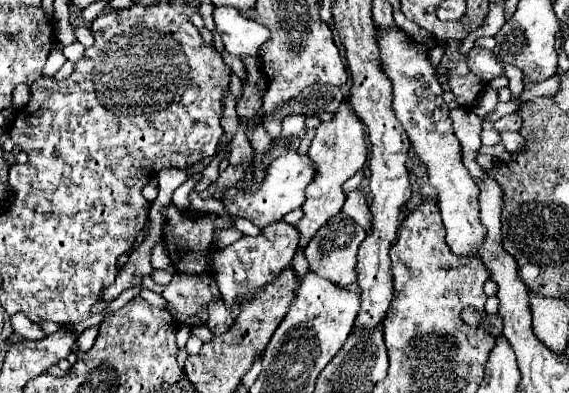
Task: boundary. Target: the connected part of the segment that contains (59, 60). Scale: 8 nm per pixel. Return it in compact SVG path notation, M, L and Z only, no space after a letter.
M51 52L51 56L47 58L47 64L43 68L43 76L53 76L61 66L65 64L65 56L61 52Z

